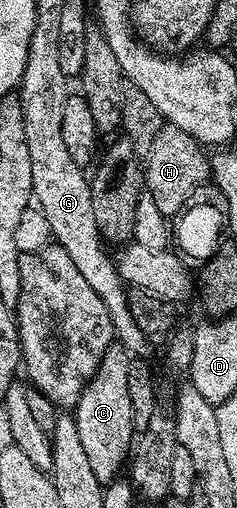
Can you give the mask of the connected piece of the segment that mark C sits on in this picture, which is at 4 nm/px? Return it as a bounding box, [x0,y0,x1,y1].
[75,344,135,484]

